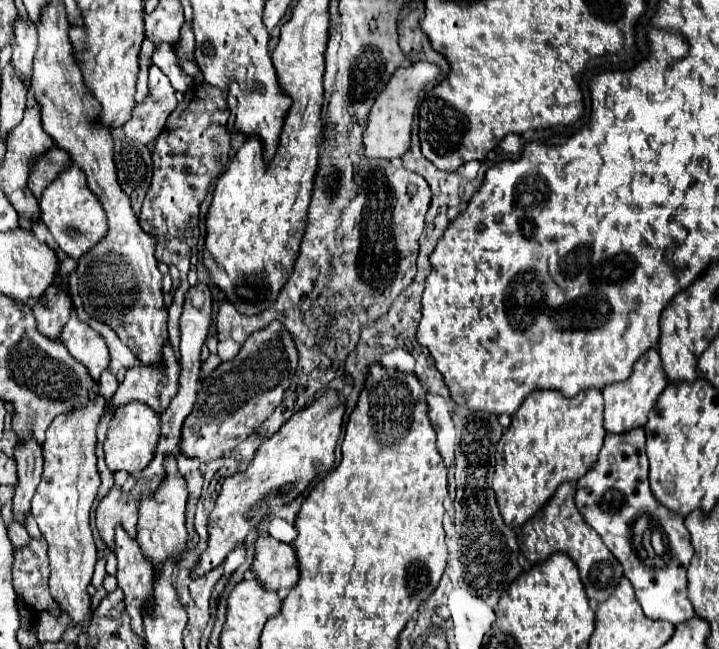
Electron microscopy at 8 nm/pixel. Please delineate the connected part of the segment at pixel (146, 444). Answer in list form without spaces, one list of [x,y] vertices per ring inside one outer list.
[[[130,402],[126,406],[120,406],[112,416],[108,438],[104,442],[108,468],[112,472],[124,470],[128,474],[144,470],[154,458],[158,440],[160,440],[160,416],[150,406],[144,406],[142,402]]]

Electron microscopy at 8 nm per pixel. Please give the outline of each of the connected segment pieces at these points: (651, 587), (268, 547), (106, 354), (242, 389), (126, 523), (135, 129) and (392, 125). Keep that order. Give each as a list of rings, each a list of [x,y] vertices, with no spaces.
[[[642,428],[630,434],[606,434],[598,466],[576,482],[576,506],[622,564],[624,576],[632,582],[648,618],[666,620],[676,626],[694,616],[694,608],[686,596],[686,570],[694,556],[690,532],[682,518],[670,514],[670,510],[652,498]]]
[[[260,536],[256,540],[256,556],[252,570],[266,588],[280,590],[282,594],[288,592],[300,576],[294,546],[274,540],[272,536]]]
[[[72,314],[66,328],[62,330],[60,342],[78,362],[82,362],[90,370],[90,376],[98,382],[100,374],[110,364],[110,350],[106,346],[106,340]]]
[[[280,320],[248,336],[234,360],[222,362],[200,386],[194,414],[182,428],[182,454],[210,462],[228,456],[244,442],[282,402],[298,368],[298,350],[294,338]]]
[[[114,486],[102,500],[96,510],[96,526],[98,532],[108,548],[108,552],[114,552],[114,524],[120,524],[130,538],[136,538],[136,522],[138,522],[138,504],[134,498],[130,498],[130,492],[122,494],[118,486]]]
[[[150,66],[150,80],[148,80],[148,94],[142,104],[136,104],[132,108],[132,118],[122,126],[124,134],[134,142],[150,144],[154,142],[162,126],[166,124],[166,118],[176,108],[174,88],[166,74],[158,66]]]
[[[416,62],[408,68],[398,68],[396,74],[392,74],[390,82],[382,90],[382,94],[376,98],[370,116],[368,116],[368,128],[364,132],[364,154],[368,158],[396,158],[402,156],[410,148],[410,134],[412,134],[412,122],[414,112],[420,100],[420,94],[426,92],[426,88],[440,78],[440,68],[432,62]]]

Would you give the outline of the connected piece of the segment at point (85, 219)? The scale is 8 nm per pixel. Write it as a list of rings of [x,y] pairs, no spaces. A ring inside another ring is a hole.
[[[72,164],[68,170],[64,170],[44,192],[40,198],[40,210],[42,210],[42,222],[48,226],[50,234],[66,252],[70,258],[80,258],[90,248],[94,248],[108,232],[106,226],[106,214],[100,206],[100,200],[90,192],[86,186],[86,176],[82,170]]]

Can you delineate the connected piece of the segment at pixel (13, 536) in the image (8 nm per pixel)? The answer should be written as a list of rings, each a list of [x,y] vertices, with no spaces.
[[[12,522],[10,528],[8,528],[8,534],[10,534],[10,540],[16,548],[24,548],[28,542],[30,542],[30,536],[26,532],[24,526],[18,526],[18,522]]]

